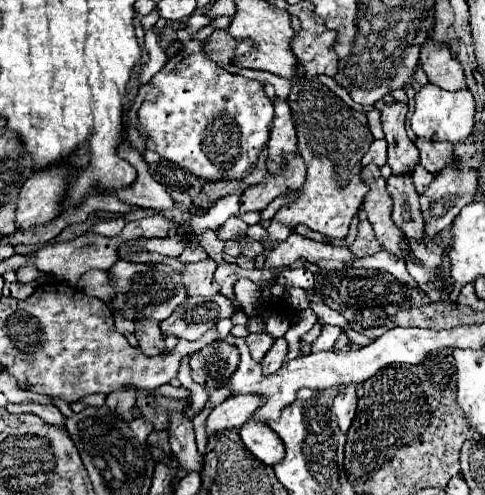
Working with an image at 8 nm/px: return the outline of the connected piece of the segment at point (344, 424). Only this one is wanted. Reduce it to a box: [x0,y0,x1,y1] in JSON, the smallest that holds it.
[331,385,357,433]

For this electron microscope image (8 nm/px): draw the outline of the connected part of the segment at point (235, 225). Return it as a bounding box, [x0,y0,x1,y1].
[217,215,249,241]

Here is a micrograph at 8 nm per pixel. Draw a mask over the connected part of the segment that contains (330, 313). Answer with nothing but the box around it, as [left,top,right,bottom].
[310,302,349,331]

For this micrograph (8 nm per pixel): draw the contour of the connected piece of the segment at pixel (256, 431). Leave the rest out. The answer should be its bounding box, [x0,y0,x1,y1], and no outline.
[239,423,285,467]

